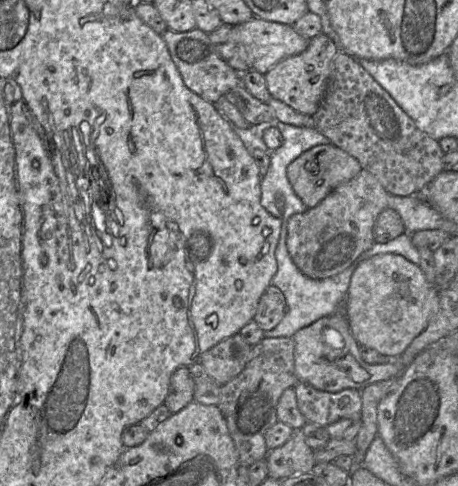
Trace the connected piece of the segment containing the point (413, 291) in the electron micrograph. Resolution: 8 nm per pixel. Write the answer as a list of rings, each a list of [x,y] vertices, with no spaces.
[[[378,254],[362,261],[353,272],[345,297],[345,317],[360,346],[399,357],[425,329],[438,303],[438,288],[426,280],[419,265],[398,254]]]

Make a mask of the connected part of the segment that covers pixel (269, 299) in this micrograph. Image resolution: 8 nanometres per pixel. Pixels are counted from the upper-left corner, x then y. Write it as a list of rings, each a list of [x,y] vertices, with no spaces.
[[[269,285],[259,299],[253,320],[263,331],[268,331],[280,323],[286,310],[287,303],[282,291]]]

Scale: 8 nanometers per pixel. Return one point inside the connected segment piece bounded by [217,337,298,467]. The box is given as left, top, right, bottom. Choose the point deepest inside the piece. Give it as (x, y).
(248, 402)

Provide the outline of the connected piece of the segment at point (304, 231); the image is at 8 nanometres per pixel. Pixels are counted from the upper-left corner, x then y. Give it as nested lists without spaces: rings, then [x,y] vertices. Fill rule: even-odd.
[[[362,169],[356,177],[332,190],[318,205],[289,218],[286,246],[293,263],[302,274],[316,280],[342,272],[375,243],[374,223],[387,206],[388,192],[375,176]]]

